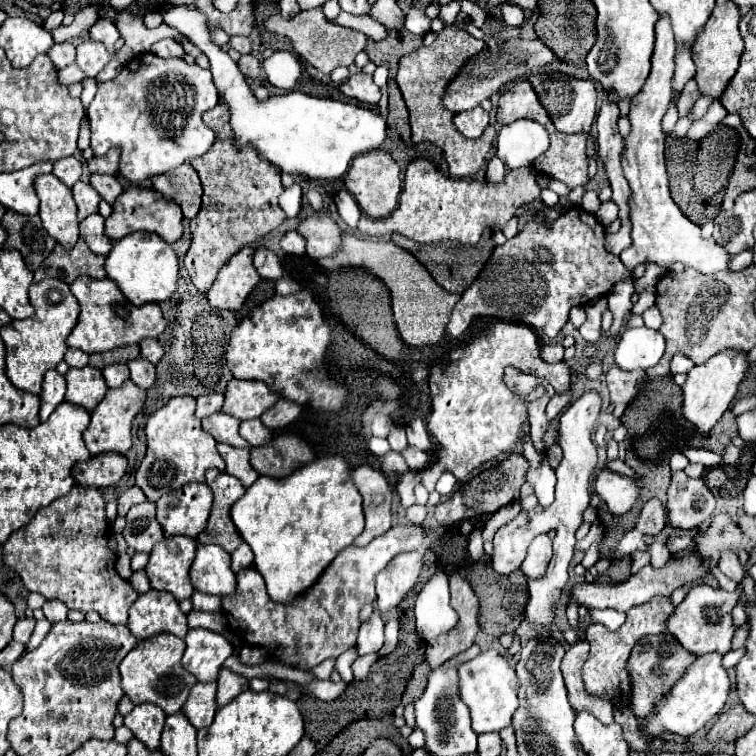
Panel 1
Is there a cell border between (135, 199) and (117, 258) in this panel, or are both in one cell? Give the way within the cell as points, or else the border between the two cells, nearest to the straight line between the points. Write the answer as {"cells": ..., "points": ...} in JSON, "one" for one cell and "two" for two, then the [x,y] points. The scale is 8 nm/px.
{"cells":"two","points":[[113,242],[119,241],[126,237],[126,235],[136,231],[147,231],[157,233],[166,243],[171,244]]}

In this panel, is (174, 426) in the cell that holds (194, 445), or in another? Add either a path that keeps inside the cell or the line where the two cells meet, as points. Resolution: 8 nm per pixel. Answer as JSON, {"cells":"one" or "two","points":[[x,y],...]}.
{"cells":"one","points":[[186,436]]}

